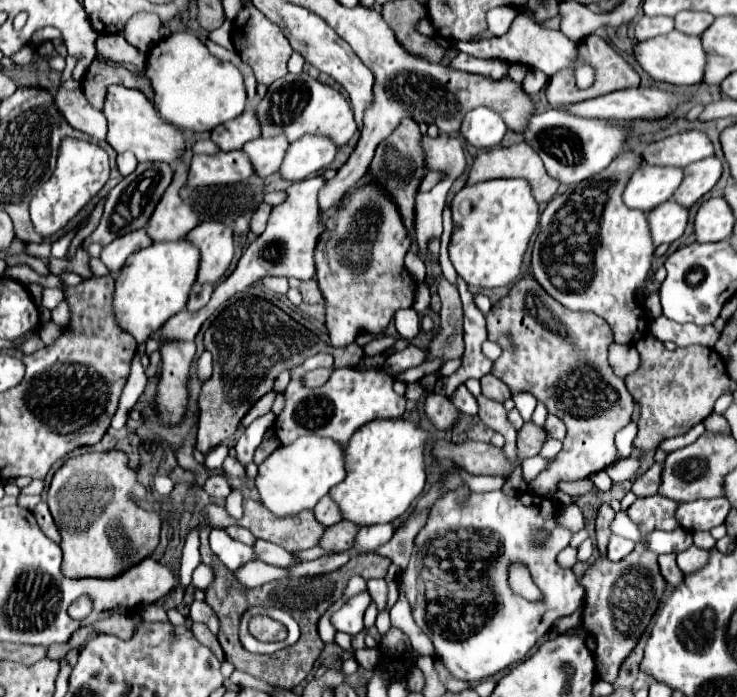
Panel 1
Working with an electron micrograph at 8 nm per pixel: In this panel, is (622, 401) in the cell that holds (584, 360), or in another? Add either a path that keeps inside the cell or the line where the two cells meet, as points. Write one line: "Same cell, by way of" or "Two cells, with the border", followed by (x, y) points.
Same cell, by way of (621, 389), (623, 401)

